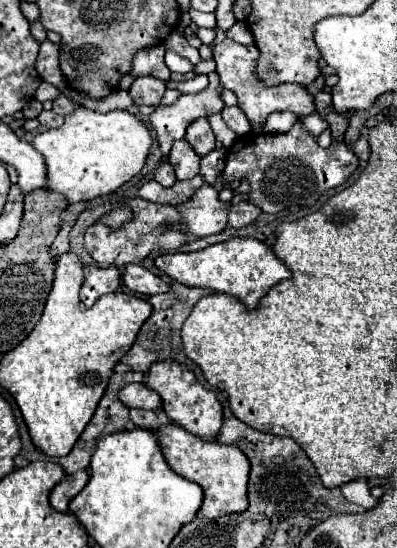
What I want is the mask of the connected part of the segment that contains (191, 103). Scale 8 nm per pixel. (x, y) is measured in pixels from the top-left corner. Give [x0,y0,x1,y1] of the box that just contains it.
[149,72,225,156]

